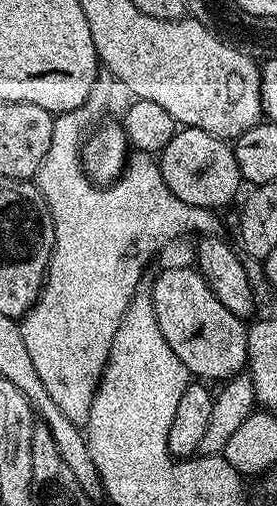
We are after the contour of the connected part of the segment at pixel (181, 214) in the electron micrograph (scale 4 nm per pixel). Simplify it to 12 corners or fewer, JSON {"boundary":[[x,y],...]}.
{"boundary":[[106,93],[55,115],[33,180],[55,244],[25,346],[87,422],[139,278],[170,239],[224,234],[154,155],[96,185]]}

